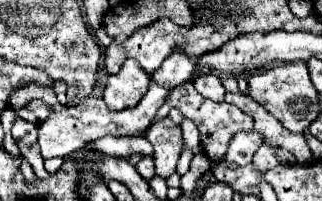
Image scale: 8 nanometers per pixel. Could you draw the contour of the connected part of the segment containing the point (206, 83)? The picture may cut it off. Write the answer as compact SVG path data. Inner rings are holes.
M207 73L207 75L199 75L195 81L193 81L195 89L205 97L205 99L211 99L211 101L223 101L225 97L225 87L221 85L221 79L213 73Z

